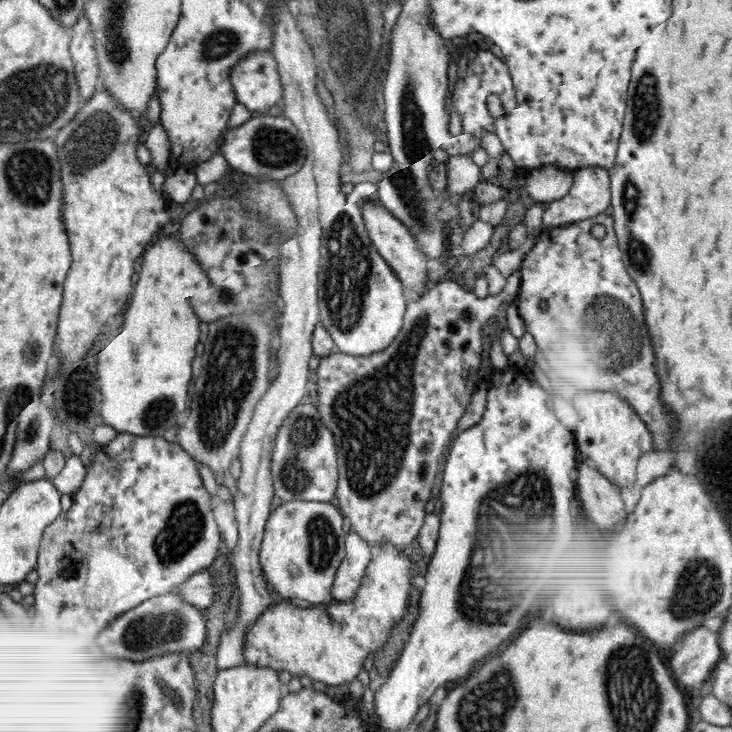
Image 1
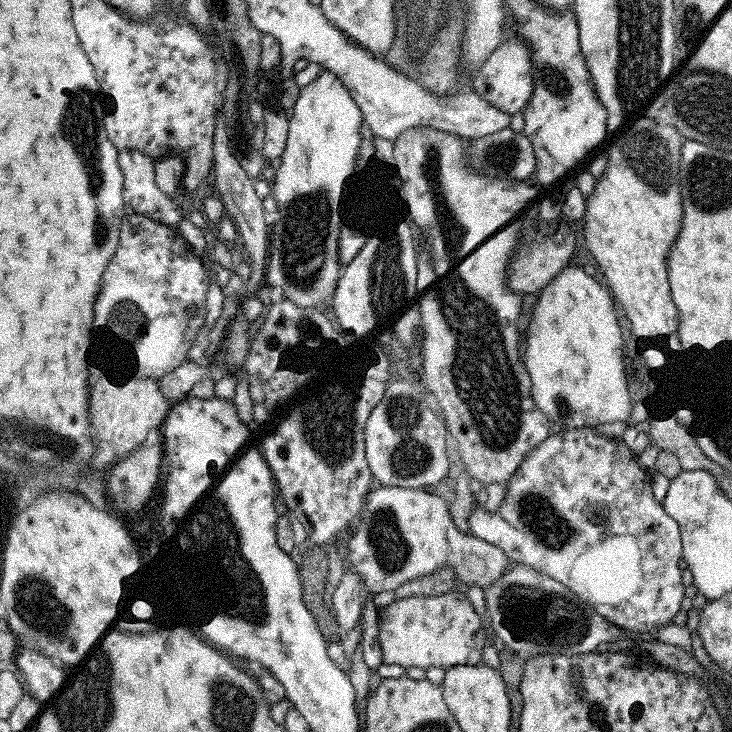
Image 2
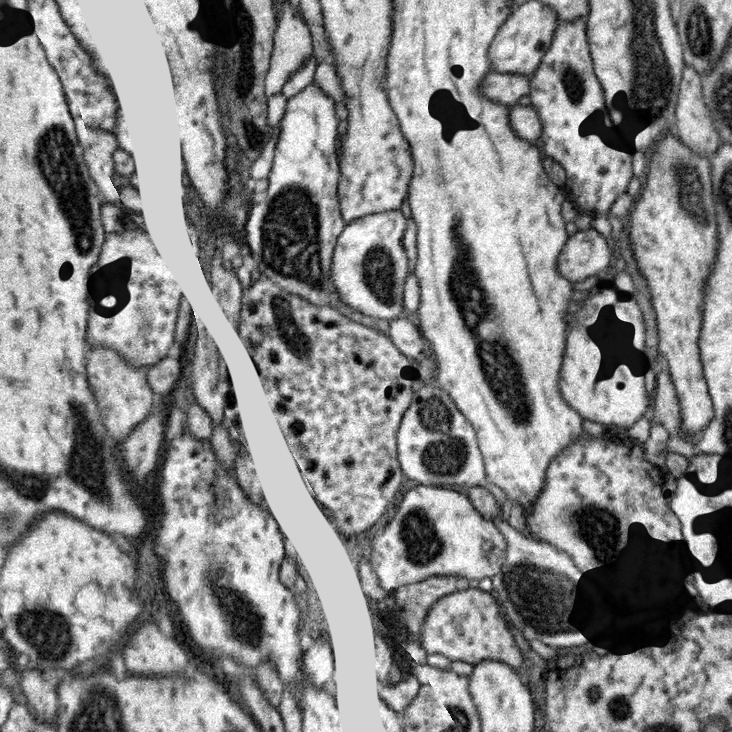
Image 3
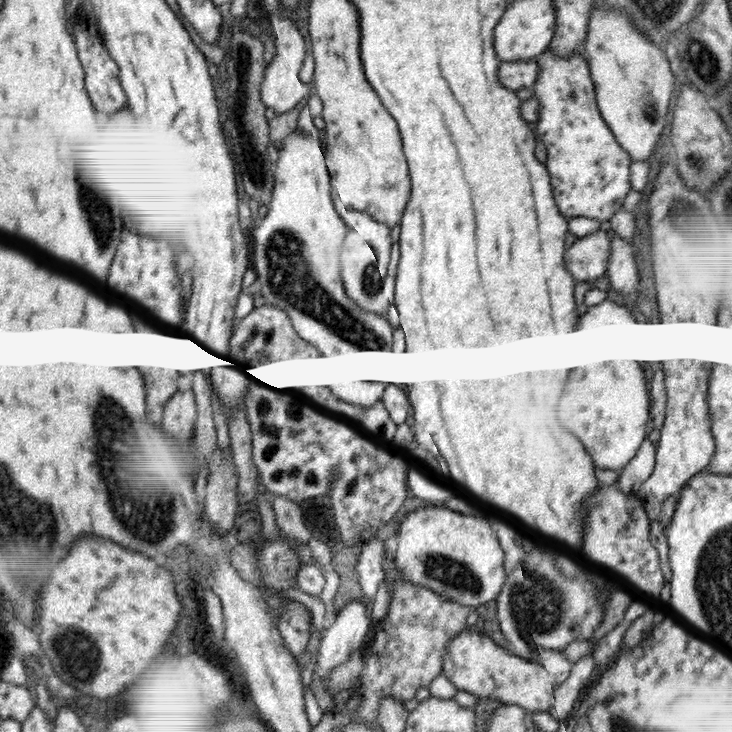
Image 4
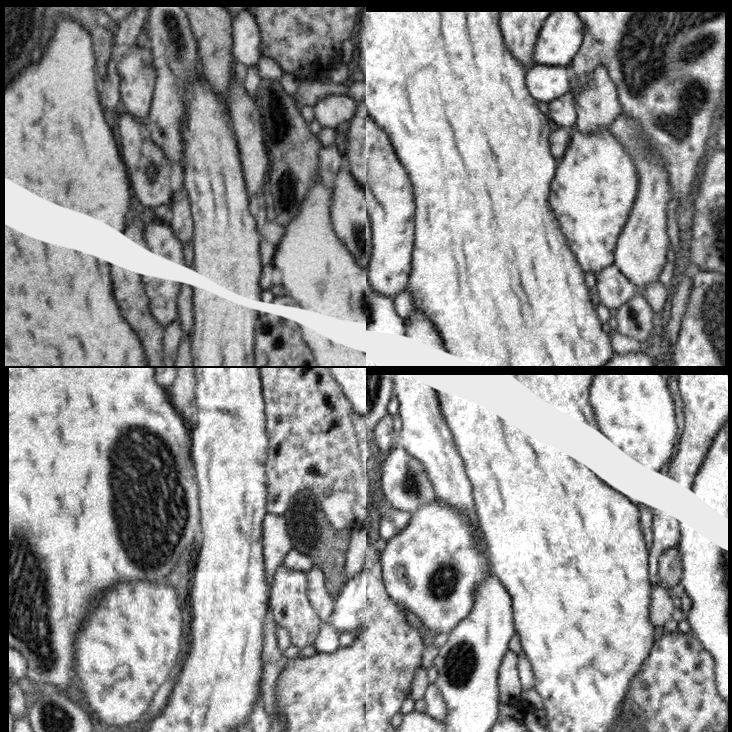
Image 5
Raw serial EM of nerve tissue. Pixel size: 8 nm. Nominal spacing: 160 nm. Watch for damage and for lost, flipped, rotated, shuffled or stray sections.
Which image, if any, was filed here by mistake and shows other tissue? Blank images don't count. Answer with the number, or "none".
none

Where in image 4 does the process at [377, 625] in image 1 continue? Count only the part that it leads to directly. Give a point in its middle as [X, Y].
[472, 663]

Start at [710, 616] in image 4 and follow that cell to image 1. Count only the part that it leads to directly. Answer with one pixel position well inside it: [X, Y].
[12, 545]

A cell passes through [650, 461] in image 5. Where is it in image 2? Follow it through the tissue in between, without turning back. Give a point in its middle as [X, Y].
[572, 341]

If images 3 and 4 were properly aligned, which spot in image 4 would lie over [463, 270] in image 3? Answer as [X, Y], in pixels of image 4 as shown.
[445, 270]

